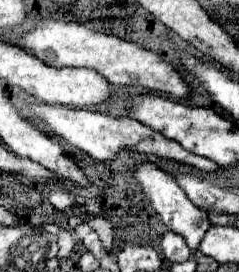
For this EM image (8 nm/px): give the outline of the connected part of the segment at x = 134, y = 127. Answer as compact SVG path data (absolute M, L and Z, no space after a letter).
M39 105L37 109L39 119L51 127L51 133L57 137L63 137L69 145L85 151L87 155L91 155L97 161L111 161L117 157L119 151L133 151L133 153L143 153L143 155L155 155L159 159L169 159L169 161L179 161L183 165L191 165L197 167L205 173L215 173L219 171L219 165L207 157L189 153L187 149L183 149L177 141L163 137L161 133L149 129L147 125L123 117L123 119L113 119L101 113L93 113L93 111L85 111L85 109L69 109L69 107L49 107L49 105Z

